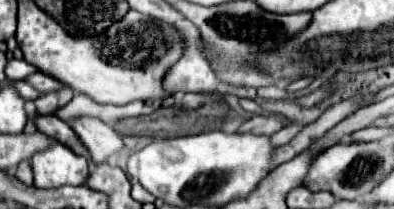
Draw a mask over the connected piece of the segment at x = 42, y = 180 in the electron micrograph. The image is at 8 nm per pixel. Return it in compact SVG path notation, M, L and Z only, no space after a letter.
M52 139L48 149L34 153L32 171L36 187L48 189L60 185L84 185L88 177L88 161Z

